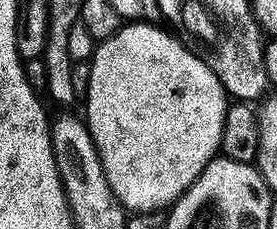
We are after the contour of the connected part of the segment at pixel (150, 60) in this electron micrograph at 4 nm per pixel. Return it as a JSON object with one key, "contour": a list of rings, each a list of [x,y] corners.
{"contour":[[[155,23],[124,24],[112,37],[96,44],[95,56],[90,60],[85,124],[105,167],[105,179],[113,187],[113,195],[131,213],[166,210],[198,179],[220,152],[221,127],[225,127],[229,104],[227,90],[206,60],[159,27]]]}

